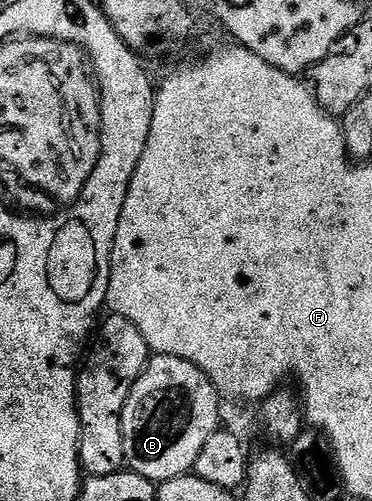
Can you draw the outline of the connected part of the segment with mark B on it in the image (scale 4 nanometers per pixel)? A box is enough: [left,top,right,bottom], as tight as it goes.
[120,354,221,484]

